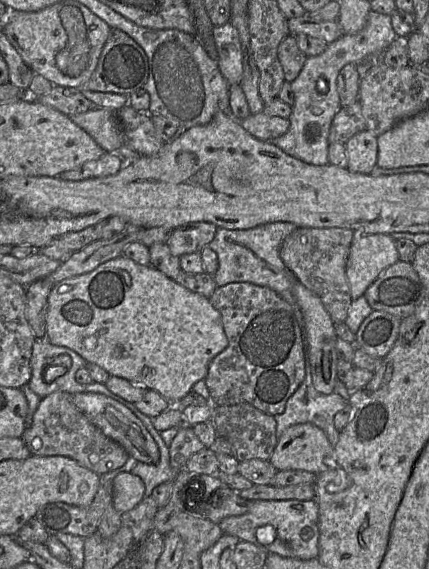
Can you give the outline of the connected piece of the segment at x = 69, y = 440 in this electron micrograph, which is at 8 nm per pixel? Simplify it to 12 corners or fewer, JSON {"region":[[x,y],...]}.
{"region":[[67,392],[40,400],[21,439],[99,475],[130,458]]}

